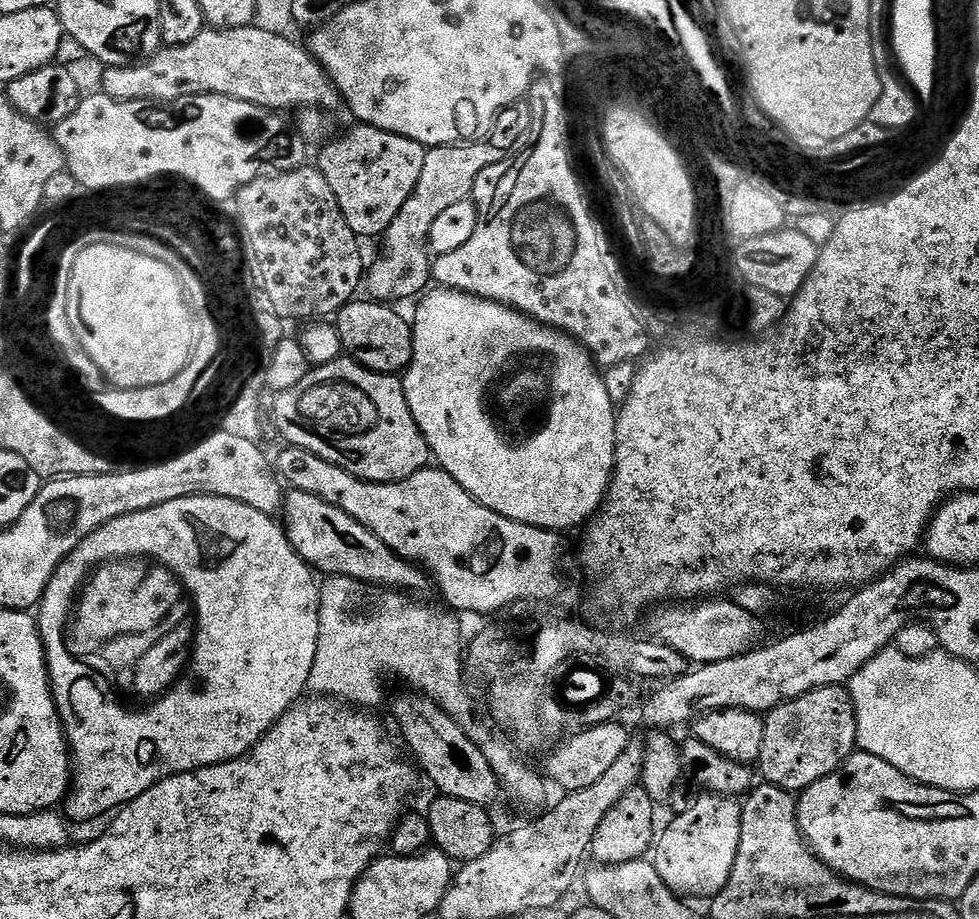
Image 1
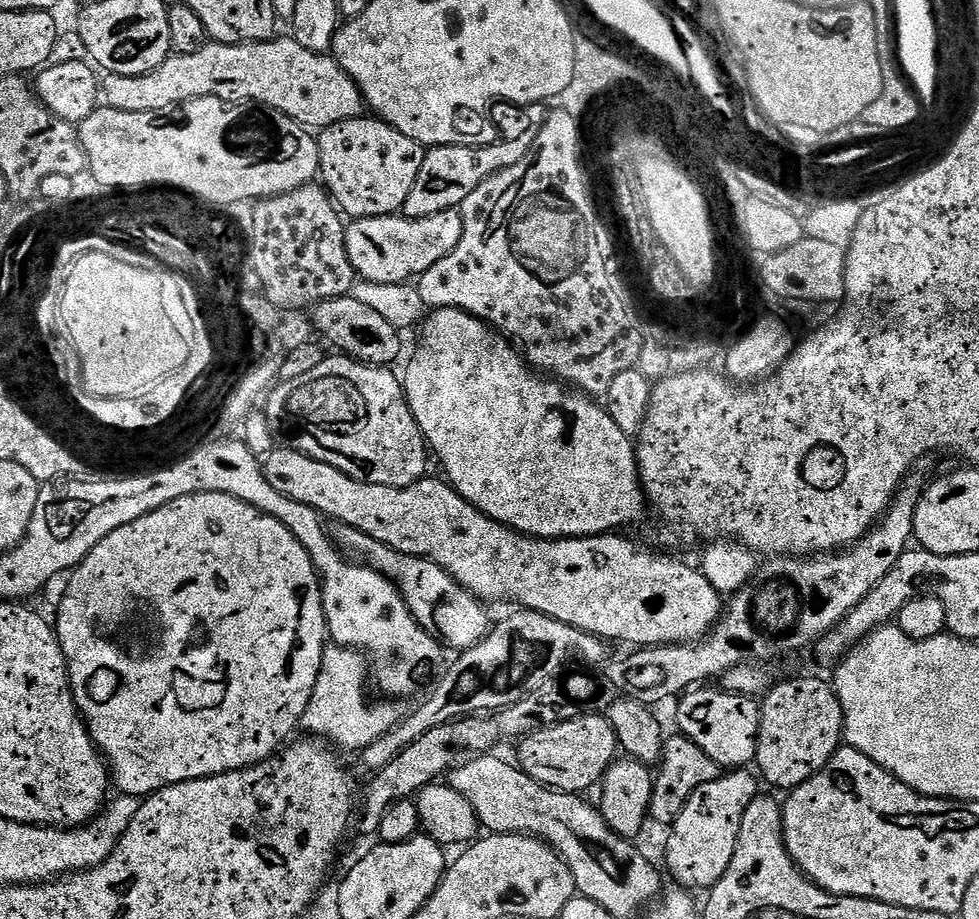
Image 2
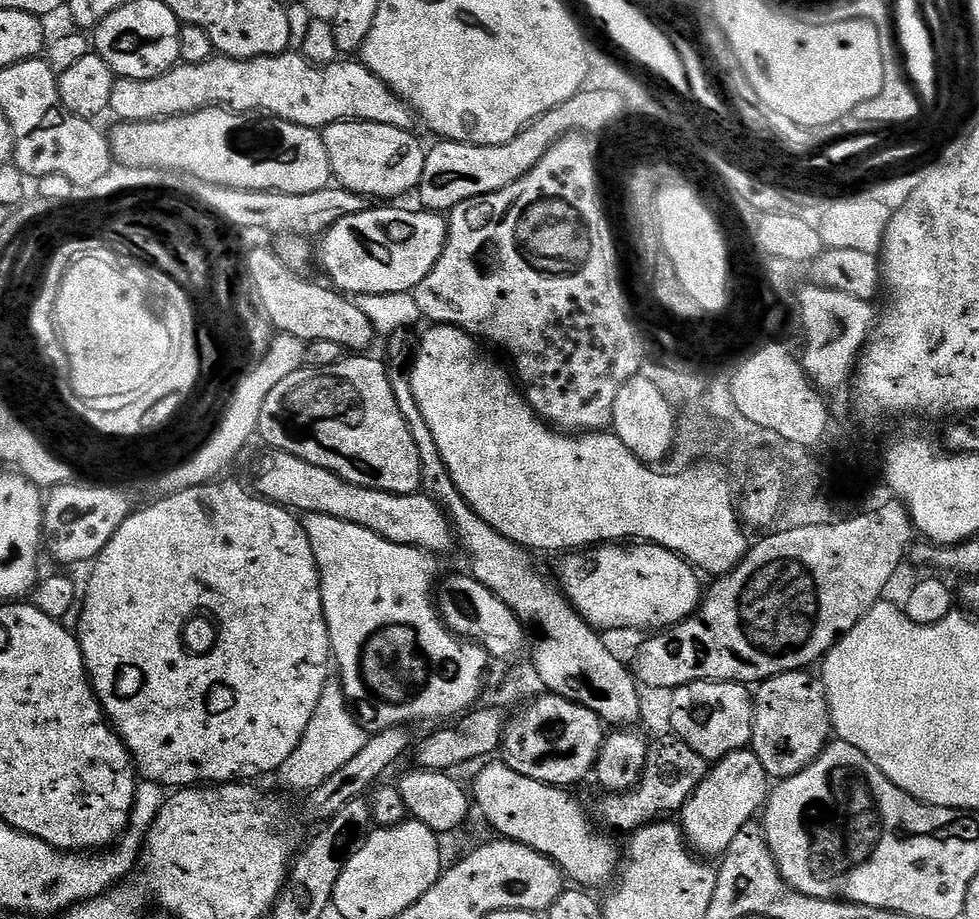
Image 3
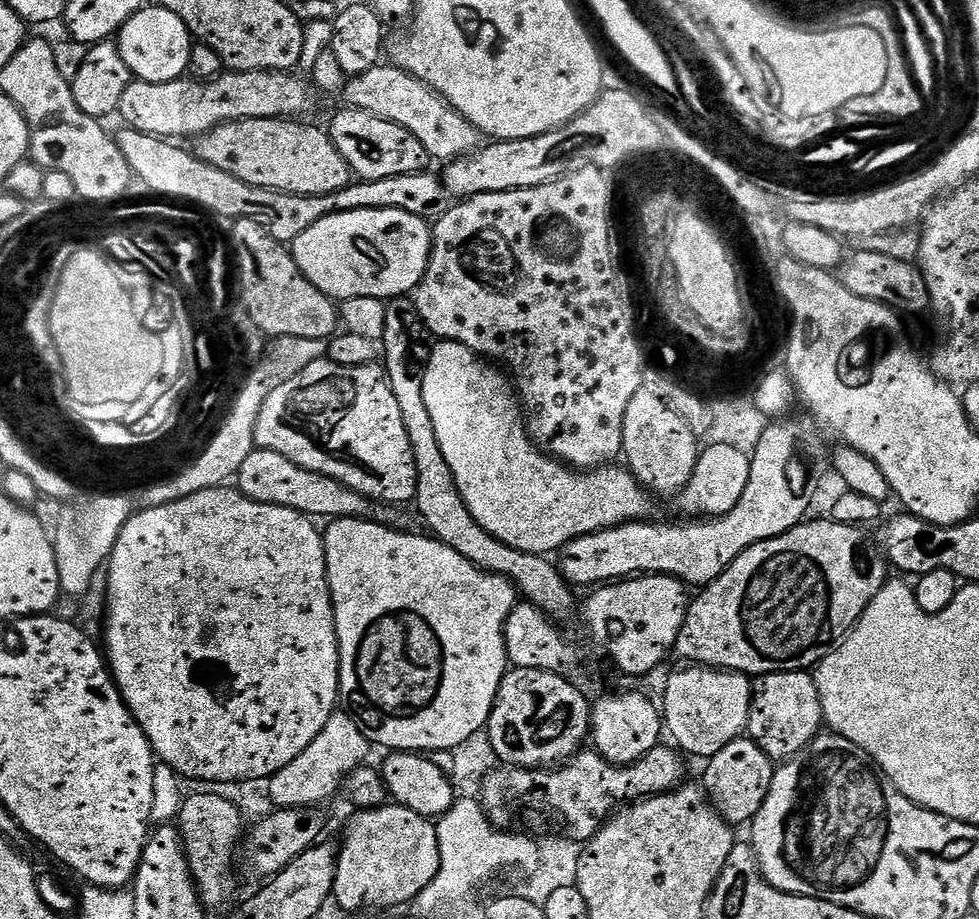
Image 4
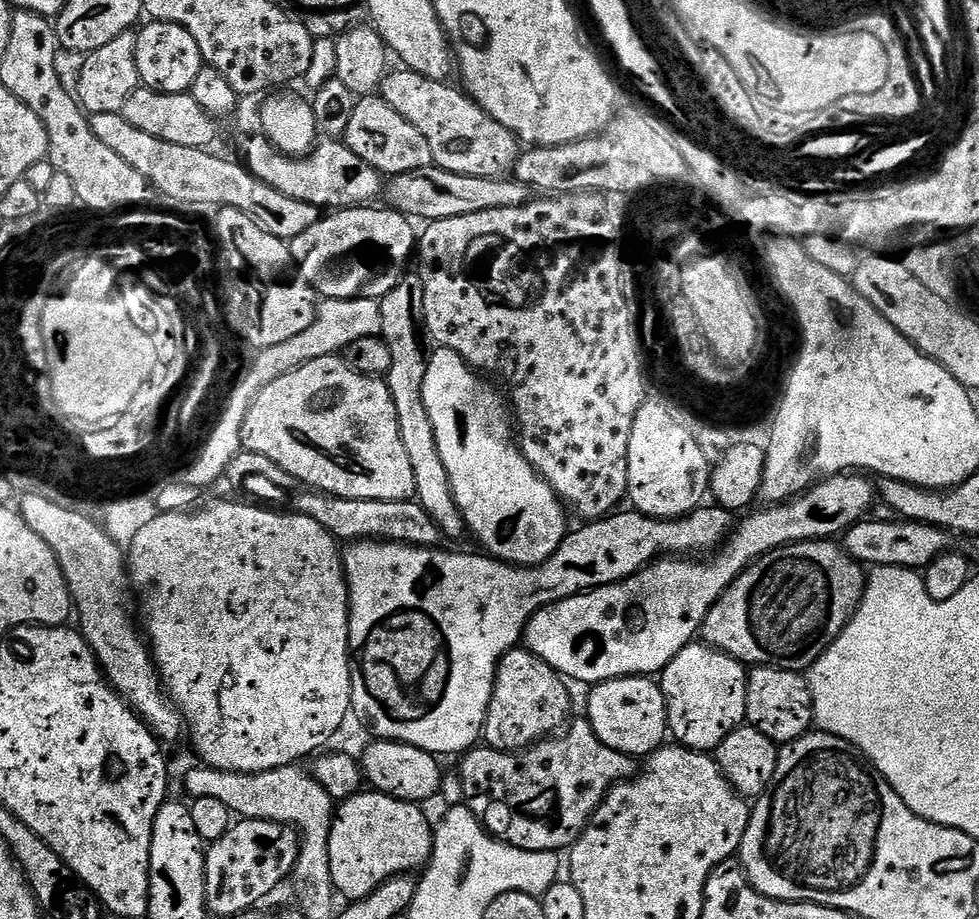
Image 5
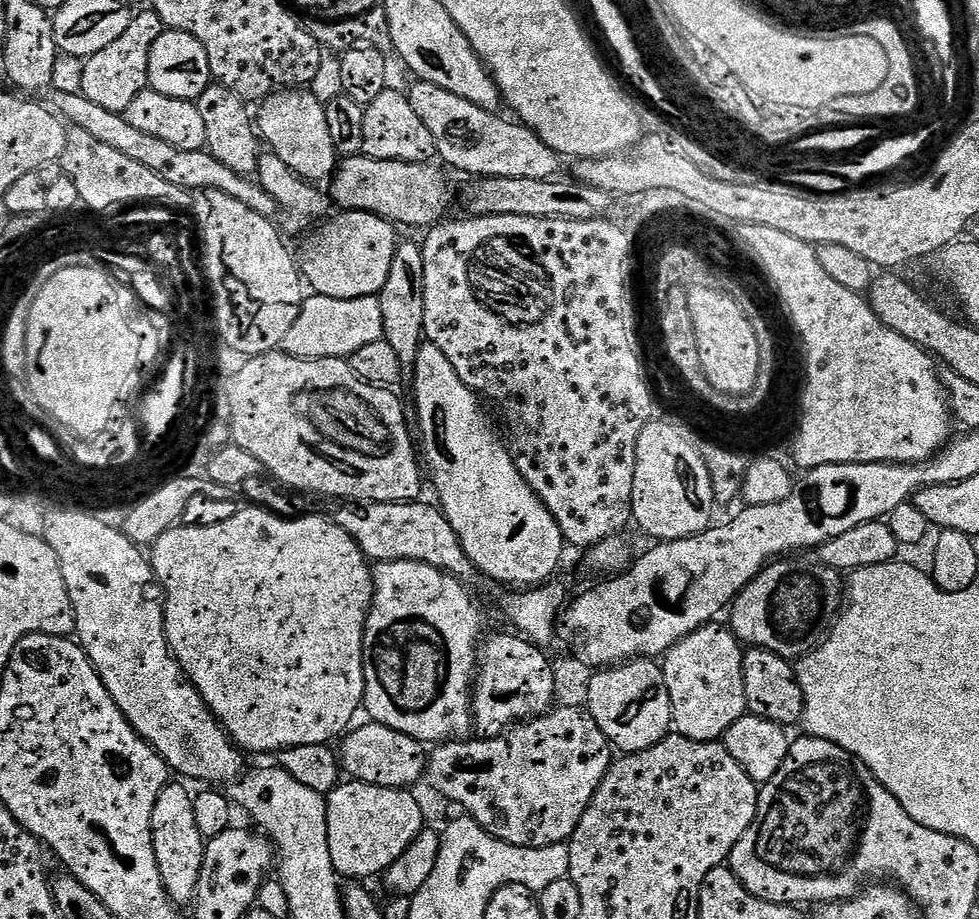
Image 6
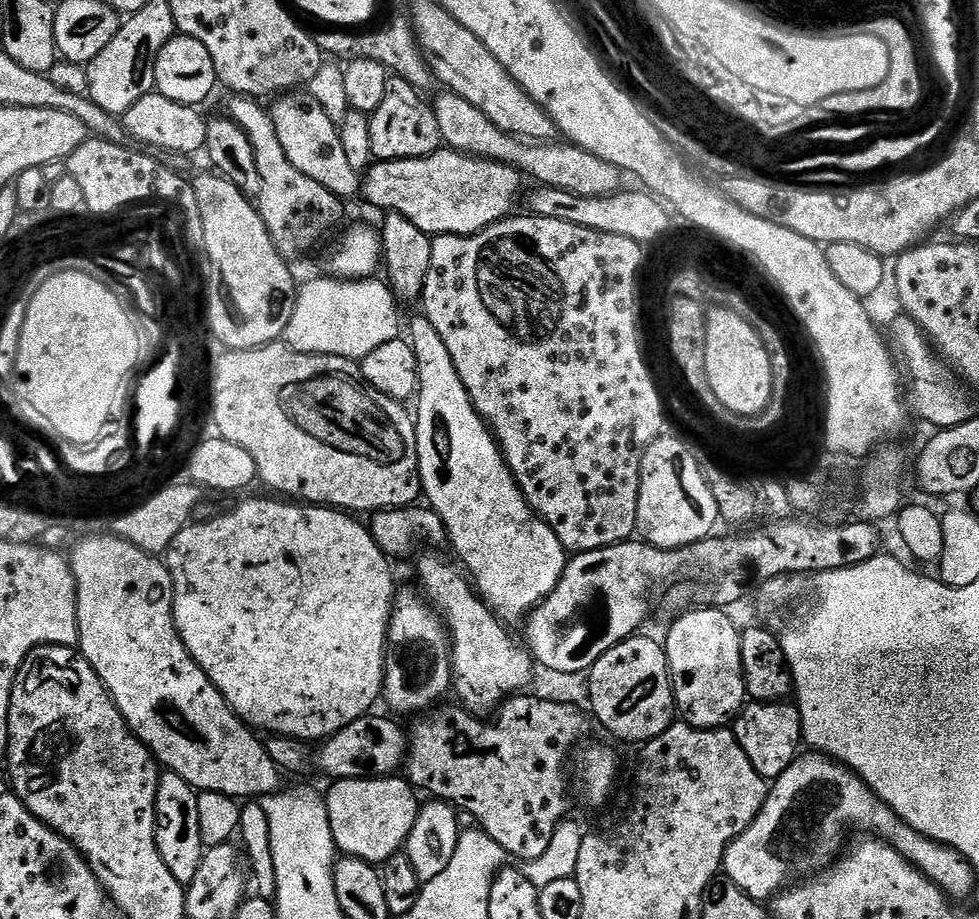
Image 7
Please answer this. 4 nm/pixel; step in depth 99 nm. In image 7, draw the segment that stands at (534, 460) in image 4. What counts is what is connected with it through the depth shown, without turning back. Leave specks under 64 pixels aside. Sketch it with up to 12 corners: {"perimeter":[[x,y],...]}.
{"perimeter":[[423,314],[423,499],[480,599],[523,621],[568,565]]}

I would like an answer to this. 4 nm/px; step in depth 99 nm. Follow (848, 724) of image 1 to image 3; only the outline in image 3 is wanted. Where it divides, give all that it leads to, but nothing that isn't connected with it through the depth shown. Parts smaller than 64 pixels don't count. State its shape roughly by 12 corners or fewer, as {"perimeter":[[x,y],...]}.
{"perimeter":[[787,672],[754,692],[750,751],[790,778],[833,739],[824,681]]}

